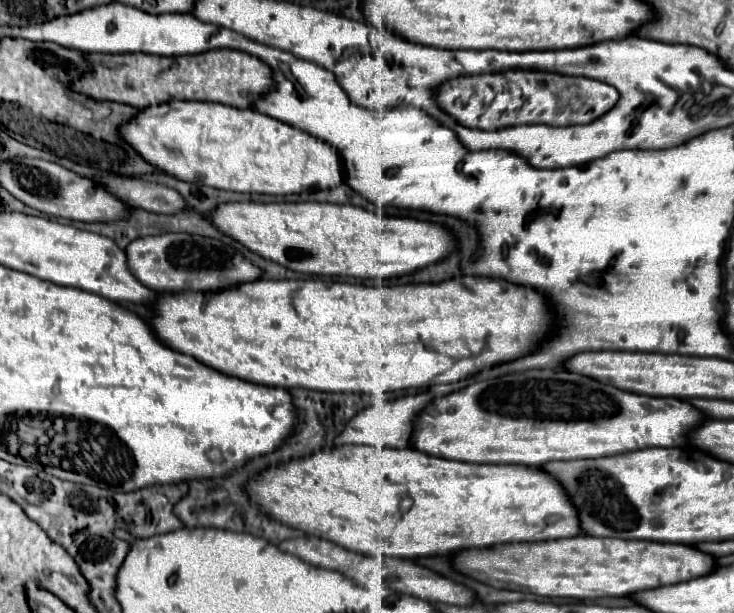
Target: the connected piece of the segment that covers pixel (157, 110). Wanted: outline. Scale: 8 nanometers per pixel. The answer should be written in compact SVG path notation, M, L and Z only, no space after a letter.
M169 102L153 108L145 108L121 128L121 136L153 166L163 172L185 180L199 182L213 188L233 190L233 192L257 192L257 194L301 194L307 190L325 190L339 186L339 180L345 178L345 162L337 148L317 140L315 136L305 134L301 128L293 128L265 116L257 110L237 110L217 102Z

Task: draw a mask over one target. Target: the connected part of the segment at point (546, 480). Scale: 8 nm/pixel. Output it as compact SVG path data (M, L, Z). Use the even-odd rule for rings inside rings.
M341 446L321 450L301 460L269 468L265 474L249 482L247 492L271 518L305 534L335 542L351 552L369 556L447 556L469 548L585 536L585 532L581 532L581 524L577 524L577 508L569 504L565 488L561 488L551 476L545 476L541 468L519 464L453 462L415 448L393 450L373 446ZM403 496L409 496L413 502L407 510L401 508Z

